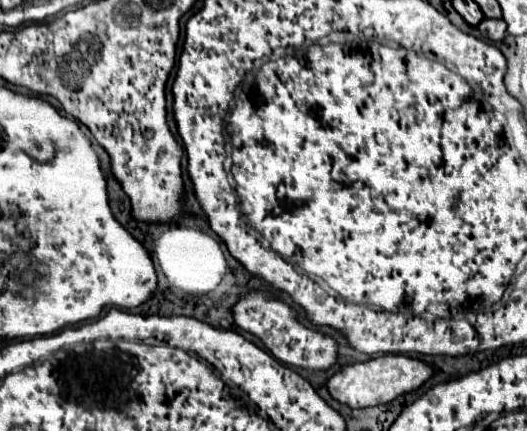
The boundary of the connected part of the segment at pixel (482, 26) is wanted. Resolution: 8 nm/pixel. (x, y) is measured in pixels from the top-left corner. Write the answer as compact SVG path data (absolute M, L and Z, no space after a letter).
M484 18L480 24L478 24L478 30L482 36L498 42L506 36L506 24L504 20L490 20L490 18Z

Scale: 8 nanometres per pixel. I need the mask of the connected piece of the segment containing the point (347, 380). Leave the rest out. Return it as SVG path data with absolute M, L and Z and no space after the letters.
M386 354L380 358L372 358L366 362L356 362L350 366L344 366L338 370L326 384L330 396L338 400L340 404L346 404L350 408L368 408L378 404L388 404L400 394L412 392L418 386L422 386L432 376L432 368L416 358L400 356L400 354Z

